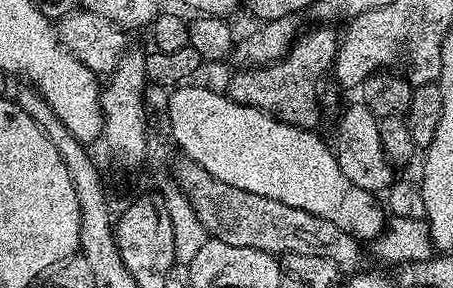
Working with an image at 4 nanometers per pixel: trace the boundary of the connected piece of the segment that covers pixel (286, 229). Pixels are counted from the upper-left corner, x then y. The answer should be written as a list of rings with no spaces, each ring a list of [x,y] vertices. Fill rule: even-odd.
[[[189,160],[178,163],[178,184],[210,238],[224,244],[236,244],[236,248],[256,248],[275,256],[324,256],[324,260],[332,260],[342,272],[363,269],[359,239],[344,232],[344,228],[336,228],[332,220],[324,220],[319,214],[292,208],[292,204],[280,204],[280,200],[268,200],[268,196],[256,196],[256,192],[244,192],[244,188],[232,188],[232,184],[216,180],[212,172],[204,172],[200,164]]]

